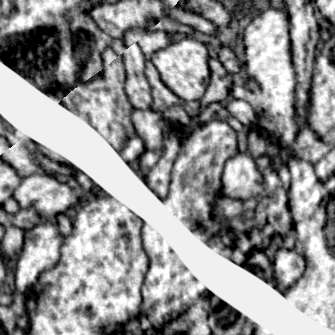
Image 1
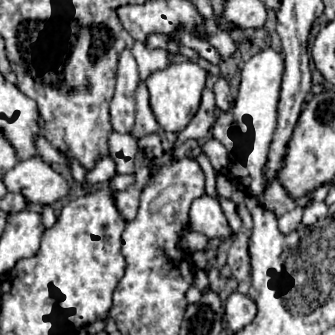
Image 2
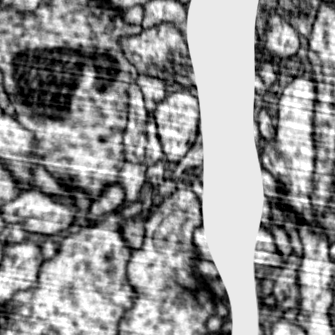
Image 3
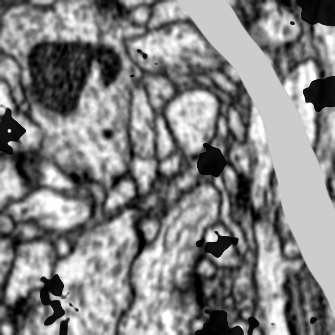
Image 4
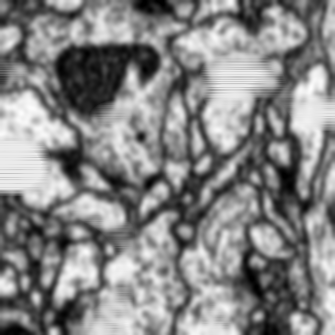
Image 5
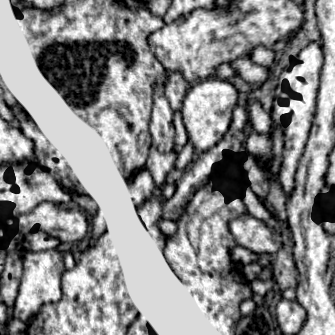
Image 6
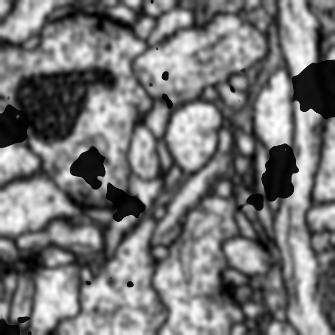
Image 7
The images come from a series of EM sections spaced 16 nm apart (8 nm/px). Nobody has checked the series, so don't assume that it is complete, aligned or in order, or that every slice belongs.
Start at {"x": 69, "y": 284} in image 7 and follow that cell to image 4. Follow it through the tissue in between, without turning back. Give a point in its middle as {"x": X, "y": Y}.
{"x": 34, "y": 269}

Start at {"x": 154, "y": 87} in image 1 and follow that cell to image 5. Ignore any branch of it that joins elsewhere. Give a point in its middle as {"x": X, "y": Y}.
{"x": 198, "y": 142}

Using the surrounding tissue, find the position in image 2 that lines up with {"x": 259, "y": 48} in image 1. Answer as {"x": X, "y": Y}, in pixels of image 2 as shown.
{"x": 251, "y": 88}

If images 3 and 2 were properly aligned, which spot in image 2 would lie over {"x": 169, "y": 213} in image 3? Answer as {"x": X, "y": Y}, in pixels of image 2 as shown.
{"x": 168, "y": 184}

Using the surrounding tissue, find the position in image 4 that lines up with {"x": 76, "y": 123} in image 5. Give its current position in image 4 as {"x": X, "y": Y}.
{"x": 38, "y": 120}

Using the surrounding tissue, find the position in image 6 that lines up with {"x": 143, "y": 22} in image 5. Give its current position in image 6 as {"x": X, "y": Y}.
{"x": 120, "y": 18}

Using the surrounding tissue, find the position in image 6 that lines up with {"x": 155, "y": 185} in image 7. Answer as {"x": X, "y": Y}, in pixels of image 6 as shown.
{"x": 170, "y": 159}

